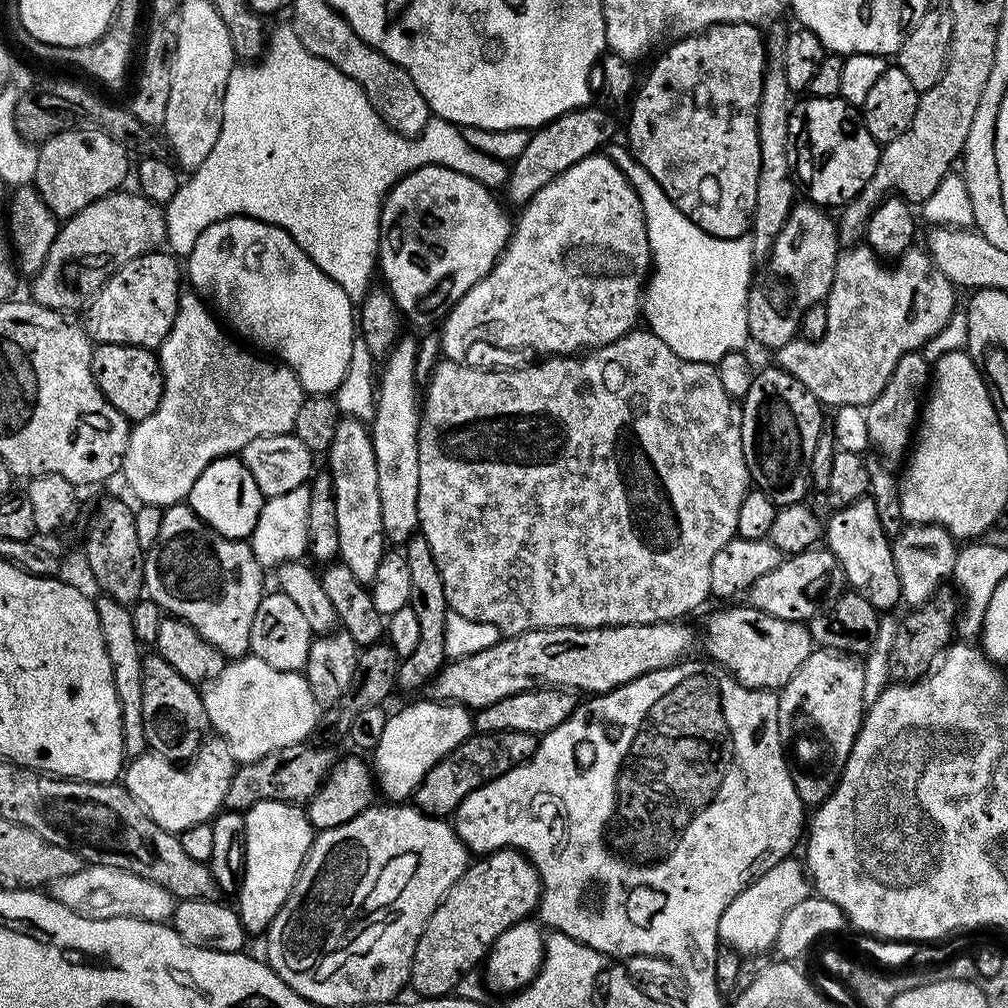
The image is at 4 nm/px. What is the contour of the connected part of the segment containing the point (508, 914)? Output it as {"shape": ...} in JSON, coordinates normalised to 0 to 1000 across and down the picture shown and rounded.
{"shape":[[[497,841],[494,845],[486,845],[469,852],[467,856],[465,856],[464,862],[458,867],[458,871],[454,871],[454,875],[450,875],[450,879],[446,879],[446,883],[440,888],[438,895],[433,898],[431,907],[427,907],[427,911],[415,931],[415,938],[411,942],[411,950],[409,951],[409,970],[407,973],[407,980],[413,983],[412,987],[417,990],[436,990],[451,985],[454,974],[459,968],[465,967],[465,965],[469,963],[467,960],[470,959],[472,955],[473,959],[473,957],[483,949],[485,942],[488,940],[488,936],[502,923],[506,923],[506,919],[515,917],[518,913],[525,912],[525,910],[535,902],[537,884],[534,863],[520,846],[512,844],[511,841]]]}

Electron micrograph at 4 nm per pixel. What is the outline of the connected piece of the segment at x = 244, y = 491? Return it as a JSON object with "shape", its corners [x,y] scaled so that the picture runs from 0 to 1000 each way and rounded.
{"shape":[[[229,451],[208,458],[208,462],[196,470],[196,478],[192,478],[185,498],[213,528],[229,536],[240,536],[249,533],[263,495],[241,455]]]}

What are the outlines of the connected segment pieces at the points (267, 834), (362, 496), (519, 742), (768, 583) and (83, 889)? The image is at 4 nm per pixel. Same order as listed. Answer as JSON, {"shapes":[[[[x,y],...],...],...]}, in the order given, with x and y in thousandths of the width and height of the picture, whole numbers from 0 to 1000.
{"shapes":[[[[261,794],[242,807],[244,815],[244,867],[236,886],[236,904],[243,926],[265,926],[276,903],[288,891],[310,841],[312,822],[301,801]]],[[[338,415],[335,427],[331,427],[331,438],[327,438],[323,449],[325,461],[323,467],[329,472],[332,509],[335,510],[335,556],[336,559],[347,562],[347,569],[356,579],[368,580],[375,566],[375,560],[383,549],[383,533],[379,520],[378,495],[375,490],[374,459],[369,441],[369,431],[366,422],[360,417]]],[[[482,726],[472,728],[438,752],[419,772],[411,789],[411,801],[425,810],[444,812],[470,784],[502,768],[510,760],[521,758],[532,747],[533,731],[524,726]]],[[[807,542],[792,550],[783,551],[770,563],[750,574],[742,585],[743,600],[758,608],[781,616],[801,618],[813,605],[813,591],[819,579],[823,591],[834,588],[838,578],[833,557],[817,542]]],[[[84,856],[77,867],[65,867],[65,871],[53,873],[50,878],[52,892],[62,895],[73,907],[90,913],[101,911],[137,911],[145,915],[161,917],[170,914],[176,894],[157,875],[149,875],[132,865],[113,859]]]]}

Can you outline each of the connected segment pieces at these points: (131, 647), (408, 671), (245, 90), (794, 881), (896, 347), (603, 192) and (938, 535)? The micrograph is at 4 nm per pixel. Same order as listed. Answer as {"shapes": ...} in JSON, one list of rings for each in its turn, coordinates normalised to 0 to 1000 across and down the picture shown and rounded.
{"shapes":[[[[99,589],[94,592],[97,621],[101,625],[101,637],[109,653],[109,665],[113,673],[113,685],[121,704],[121,736],[124,751],[134,752],[148,745],[145,736],[145,724],[141,721],[141,657],[144,648],[137,629],[133,629],[131,604],[126,599],[119,599],[113,593]]],[[[416,530],[406,533],[400,541],[399,549],[407,562],[408,582],[407,601],[411,609],[415,609],[415,641],[411,649],[400,652],[393,664],[393,678],[399,684],[422,682],[428,676],[431,665],[436,665],[442,658],[440,630],[442,629],[442,613],[446,606],[442,597],[442,585],[438,585],[438,569],[435,569],[435,562],[431,559],[431,550],[427,550],[427,538]]],[[[288,26],[278,28],[274,33],[267,35],[264,40],[264,47],[261,56],[256,62],[242,62],[230,68],[228,81],[224,81],[224,93],[220,101],[220,129],[216,129],[216,141],[212,141],[212,149],[204,153],[204,161],[196,165],[189,172],[190,175],[180,182],[177,192],[163,206],[163,215],[165,216],[165,228],[167,236],[166,245],[170,247],[176,255],[185,256],[188,248],[192,248],[192,240],[196,240],[196,232],[204,228],[204,224],[212,224],[212,220],[222,218],[225,214],[247,214],[253,218],[259,218],[265,222],[276,224],[296,240],[298,247],[305,252],[315,264],[315,268],[322,270],[328,278],[335,280],[339,288],[350,300],[360,298],[365,287],[370,285],[369,270],[375,266],[375,251],[377,248],[377,209],[381,207],[381,197],[385,194],[385,189],[395,182],[403,173],[407,173],[416,167],[423,165],[438,165],[450,169],[454,173],[462,173],[462,177],[470,177],[478,185],[489,188],[499,188],[504,182],[505,164],[494,157],[486,157],[486,153],[478,153],[476,149],[470,149],[466,141],[462,141],[459,130],[453,124],[447,123],[445,119],[436,117],[427,117],[423,121],[421,128],[414,135],[400,135],[398,131],[392,131],[384,121],[382,121],[371,109],[371,105],[363,97],[363,93],[339,69],[335,69],[327,62],[308,54],[300,42],[296,42],[296,34]]],[[[783,851],[772,855],[760,867],[756,867],[751,873],[747,873],[735,883],[720,899],[716,911],[712,915],[714,933],[722,936],[730,944],[761,945],[769,938],[772,931],[772,923],[776,919],[776,911],[784,907],[787,899],[792,899],[804,887],[804,870],[799,858]]],[[[845,244],[834,249],[829,255],[827,280],[825,289],[821,291],[821,318],[819,331],[813,337],[799,337],[791,335],[780,339],[769,346],[769,364],[780,371],[792,375],[804,391],[813,397],[814,402],[825,401],[826,406],[835,403],[857,405],[864,397],[869,397],[871,391],[883,379],[883,371],[887,371],[887,363],[891,363],[891,355],[895,351],[912,349],[928,332],[931,332],[945,311],[949,309],[949,283],[944,282],[931,268],[924,254],[916,245],[906,244],[896,250],[888,259],[886,266],[880,266],[878,259],[869,253],[866,246],[860,244]]],[[[601,153],[577,157],[577,161],[565,165],[565,169],[554,173],[554,177],[550,177],[542,185],[538,185],[538,188],[534,188],[534,192],[530,192],[530,196],[526,196],[526,200],[519,203],[515,210],[516,215],[511,215],[504,245],[500,247],[500,251],[488,265],[486,272],[482,272],[480,278],[466,284],[466,288],[462,288],[462,292],[458,292],[458,296],[451,304],[444,307],[439,314],[438,320],[436,322],[438,325],[435,325],[439,356],[463,358],[465,356],[464,348],[471,341],[489,341],[492,345],[516,345],[521,341],[522,344],[536,349],[532,351],[563,353],[574,350],[576,347],[596,345],[598,341],[609,339],[632,324],[637,313],[637,295],[647,265],[647,253],[642,240],[641,216],[638,214],[638,204],[634,199],[634,192],[627,187],[617,169]]],[[[898,519],[894,528],[885,536],[887,560],[891,565],[893,593],[902,604],[911,603],[945,570],[950,537],[938,524],[930,520]]]]}

